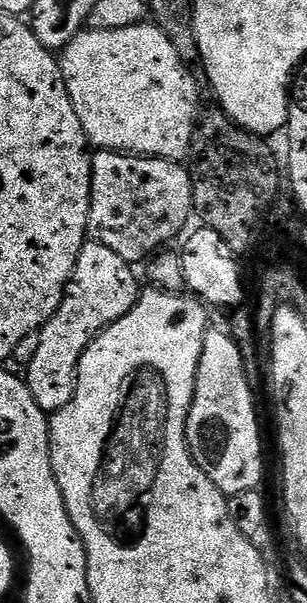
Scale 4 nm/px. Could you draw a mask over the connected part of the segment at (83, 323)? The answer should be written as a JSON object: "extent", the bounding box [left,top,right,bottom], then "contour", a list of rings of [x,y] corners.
{"extent":[26,242,142,414],"contour":[[[85,242],[78,254],[76,269],[68,279],[58,310],[40,329],[38,351],[26,365],[26,383],[34,402],[45,414],[57,412],[74,398],[76,371],[90,342],[111,324],[118,322],[136,304],[142,285],[136,281],[133,265],[128,264],[110,246]]]}

